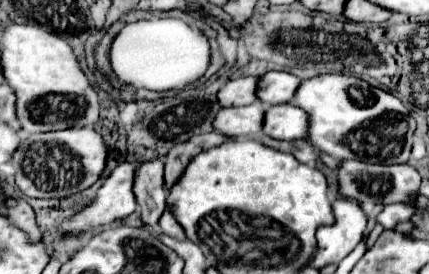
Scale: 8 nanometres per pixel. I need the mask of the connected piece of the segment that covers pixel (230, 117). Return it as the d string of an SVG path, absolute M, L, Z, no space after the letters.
M260 100L242 108L222 108L216 114L214 128L232 138L252 138L262 132L264 114L266 104Z

